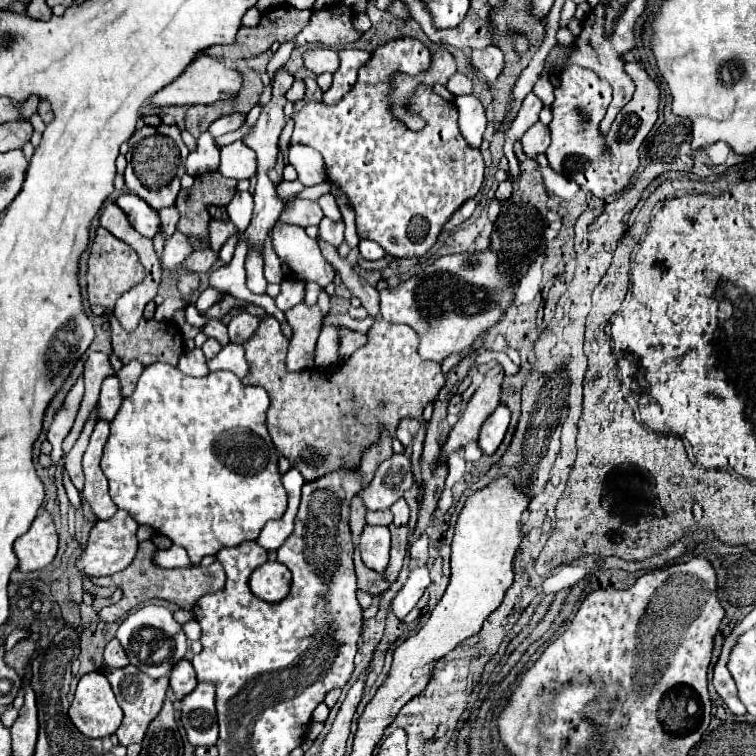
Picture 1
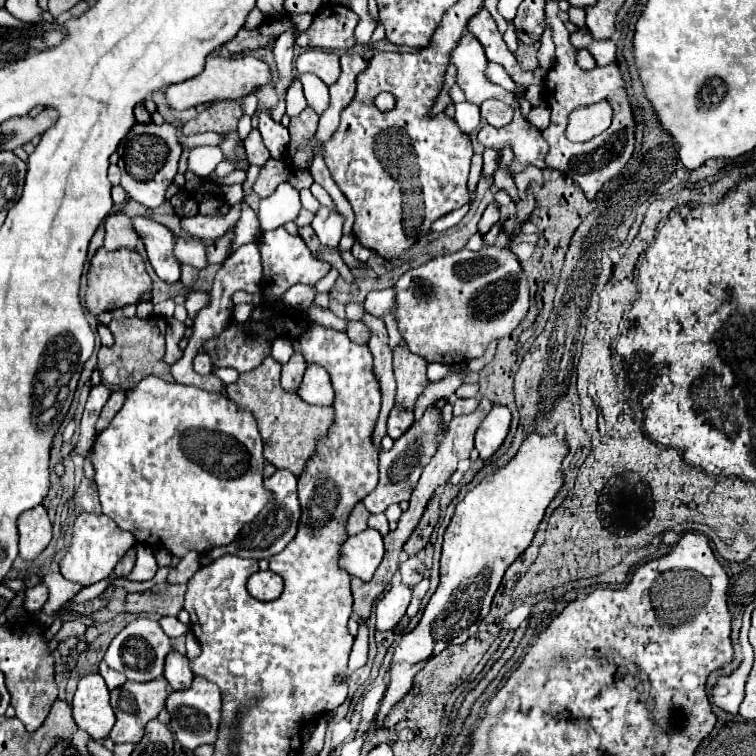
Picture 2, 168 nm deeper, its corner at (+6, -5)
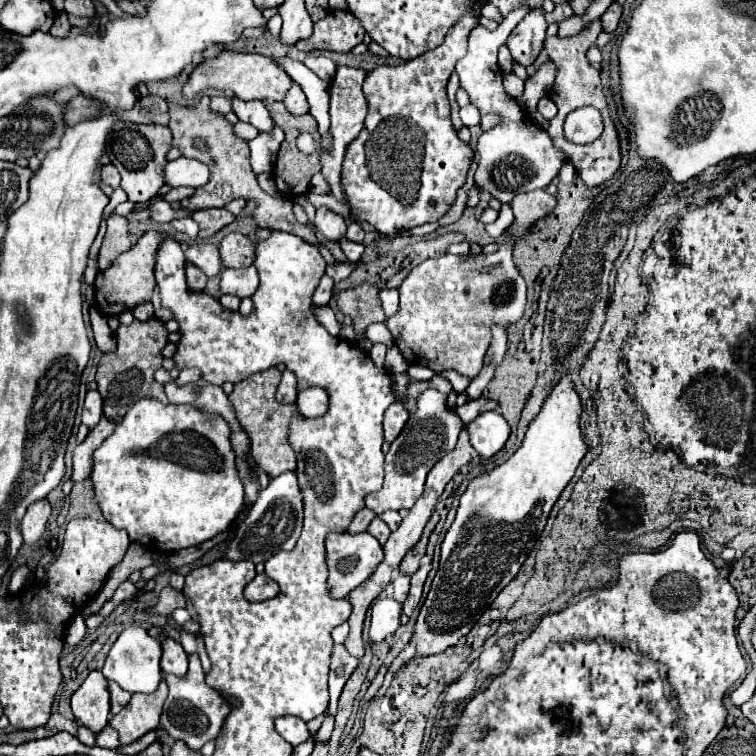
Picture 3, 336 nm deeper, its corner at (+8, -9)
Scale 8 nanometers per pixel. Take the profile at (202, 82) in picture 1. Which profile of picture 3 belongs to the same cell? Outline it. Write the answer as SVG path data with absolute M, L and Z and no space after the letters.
M222 52L218 58L204 60L198 64L190 76L190 80L184 86L184 94L188 98L194 98L198 92L208 88L220 88L226 90L230 96L238 96L242 100L270 100L270 102L282 102L286 92L292 88L294 80L282 70L272 58L262 54L248 54L248 52Z

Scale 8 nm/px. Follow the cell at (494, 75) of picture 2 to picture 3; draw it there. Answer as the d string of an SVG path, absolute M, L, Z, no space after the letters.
M506 74L504 76L504 86L506 86L506 92L512 98L520 98L522 92L524 92L524 82L518 76L514 76L514 74Z

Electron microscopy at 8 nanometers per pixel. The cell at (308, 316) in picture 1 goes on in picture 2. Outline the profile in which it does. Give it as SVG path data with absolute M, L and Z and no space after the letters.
M294 352L292 358L282 366L282 388L288 392L296 392L302 384L302 376L306 370L306 360L300 352Z

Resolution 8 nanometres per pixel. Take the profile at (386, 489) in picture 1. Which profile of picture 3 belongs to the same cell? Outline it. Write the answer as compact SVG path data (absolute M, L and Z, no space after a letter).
M432 388L424 390L418 396L416 412L410 414L406 426L402 428L398 438L390 444L390 450L384 462L384 470L386 470L384 484L378 492L372 492L366 496L366 506L374 510L376 514L382 514L384 510L412 508L424 490L424 480L428 472L434 468L438 460L442 460L448 452L454 450L462 428L464 424L460 416L456 414L456 410L448 408L446 404L446 394Z

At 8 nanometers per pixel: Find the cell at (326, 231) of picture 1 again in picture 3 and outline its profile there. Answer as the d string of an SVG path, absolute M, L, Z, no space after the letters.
M326 206L316 210L316 218L314 218L314 226L330 240L338 240L346 234L346 222L340 214L328 210Z

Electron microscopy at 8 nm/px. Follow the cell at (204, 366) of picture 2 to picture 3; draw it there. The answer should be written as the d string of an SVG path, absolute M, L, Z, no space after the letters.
M186 368L186 370L182 370L182 372L178 374L178 378L176 378L178 386L192 384L192 382L196 382L196 380L200 380L200 370L194 370L194 368Z

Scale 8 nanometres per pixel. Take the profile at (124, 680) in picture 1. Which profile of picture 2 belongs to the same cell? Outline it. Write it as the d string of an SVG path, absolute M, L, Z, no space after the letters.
M162 676L156 680L150 680L150 682L126 680L122 686L110 690L110 702L112 702L114 714L116 714L116 724L110 732L110 738L114 740L114 744L126 744L126 742L138 744L140 738L144 736L146 722L160 714L166 698L168 698L168 682Z

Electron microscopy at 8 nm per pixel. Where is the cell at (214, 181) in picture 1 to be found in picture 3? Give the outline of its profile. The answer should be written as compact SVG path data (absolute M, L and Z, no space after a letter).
M214 208L214 210L208 210L208 212L206 210L200 210L200 212L194 212L192 218L200 226L198 238L210 238L220 228L228 226L230 222L234 222L234 216L226 208Z

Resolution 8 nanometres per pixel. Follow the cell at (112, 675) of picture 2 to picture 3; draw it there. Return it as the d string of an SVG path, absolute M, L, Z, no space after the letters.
M110 682L110 704L112 704L110 714L112 714L112 716L116 716L116 714L130 702L130 698L132 698L130 692L126 692L126 690L122 690L118 684Z

